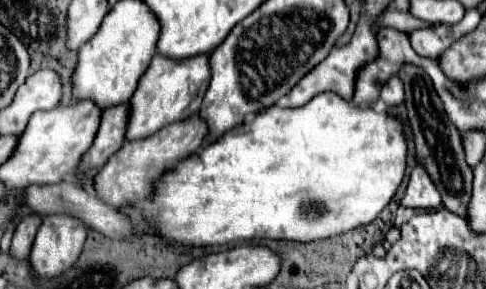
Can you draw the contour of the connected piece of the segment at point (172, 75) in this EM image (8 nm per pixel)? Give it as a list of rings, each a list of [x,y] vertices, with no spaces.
[[[156,54],[130,100],[132,110],[126,140],[148,138],[166,124],[184,120],[198,112],[204,88],[208,88],[208,56],[194,56],[192,60],[164,60],[164,56]]]

